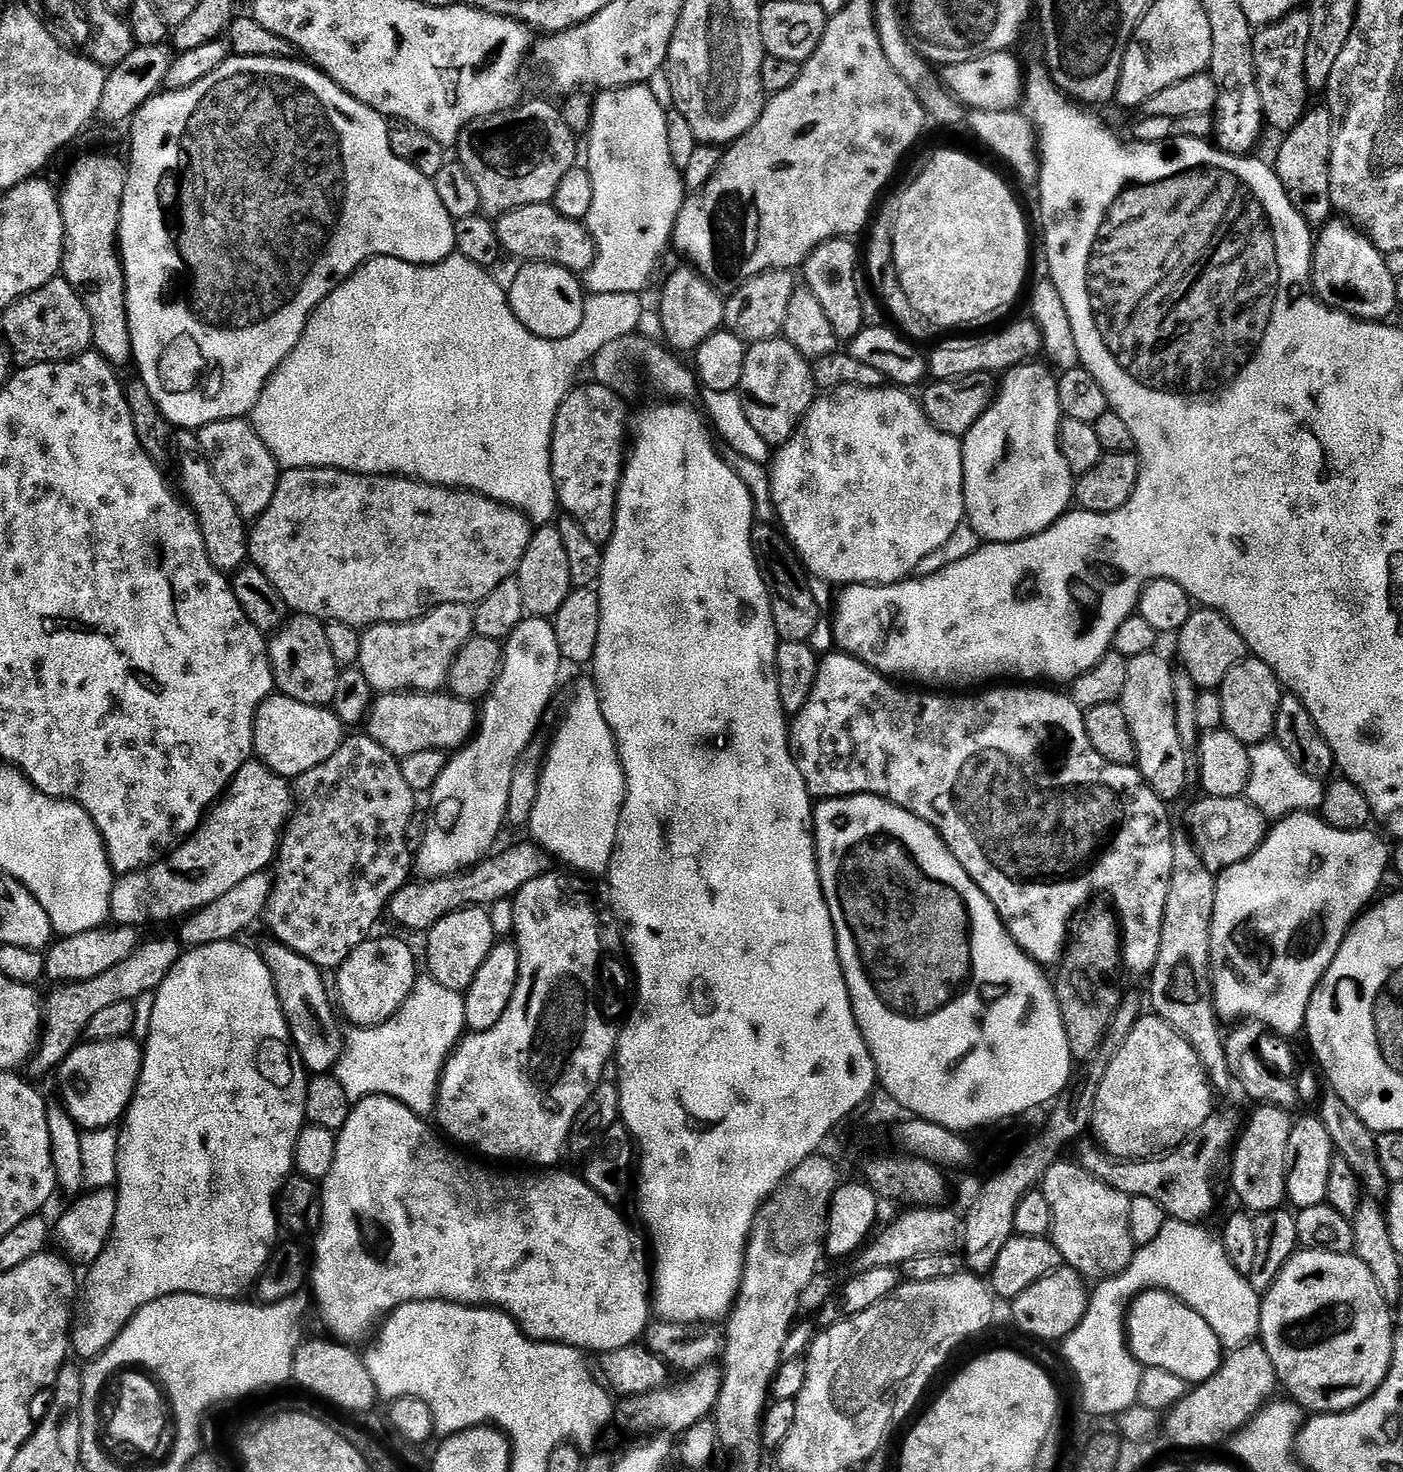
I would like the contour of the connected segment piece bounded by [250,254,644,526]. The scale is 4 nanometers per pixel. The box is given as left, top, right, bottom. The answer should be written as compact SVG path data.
M453 254L453 255L451 255L451 256L448 256L448 257L446 257L446 258L445 258L445 260L441 260L441 261L440 261L440 263L438 263L438 264L411 264L411 263L410 263L410 262L406 262L406 261L405 261L405 260L399 260L399 259L398 259L398 258L390 258L390 257L389 257L389 256L376 256L376 257L375 257L375 258L373 258L373 260L369 260L369 261L368 261L368 263L367 263L367 264L362 264L362 265L361 265L361 266L360 266L360 268L359 268L359 269L358 269L358 270L357 270L357 271L356 271L356 272L355 272L355 273L354 273L354 274L353 274L353 275L352 275L352 277L350 277L350 279L348 279L348 280L343 280L343 282L342 282L342 283L341 283L341 284L339 284L339 286L338 286L338 287L336 287L336 289L334 289L334 291L332 291L332 293L331 293L331 294L329 294L329 296L328 296L328 297L327 297L327 298L326 298L326 299L324 299L324 301L322 301L322 303L321 303L321 304L319 304L319 306L318 306L318 307L316 307L316 308L315 308L315 309L314 309L314 311L312 311L312 316L311 316L311 317L310 317L310 318L309 318L309 320L308 320L308 321L307 321L307 322L306 322L306 330L302 330L302 338L298 338L298 346L294 346L294 350L290 350L290 354L289 354L289 355L288 355L288 356L287 356L287 357L286 357L286 358L285 358L285 359L284 359L284 361L283 361L283 362L281 362L281 363L280 363L280 365L279 365L279 366L278 366L278 370L274 370L274 374L273 374L273 375L272 375L272 377L271 377L271 378L270 378L270 379L269 379L269 380L268 380L268 381L267 381L267 382L266 382L266 386L265 386L265 387L264 387L264 389L263 389L263 390L262 390L262 394L261 394L261 395L260 395L260 397L259 397L259 398L258 398L258 402L257 402L257 403L256 403L256 405L254 405L254 406L253 406L253 408L252 408L252 410L251 410L251 413L250 413L250 422L251 422L251 423L252 423L252 425L253 425L253 426L254 426L254 430L255 430L255 431L256 431L256 433L257 433L257 434L258 434L258 438L262 438L262 442L266 442L266 450L270 450L270 454L274 454L274 458L275 458L275 459L276 459L276 462L277 462L277 464L279 464L279 465L280 465L280 467L281 467L281 469L284 469L284 470L287 470L287 469L290 469L290 468L340 468L340 469L342 469L342 471L344 471L344 472L357 472L357 473L358 473L358 474L362 474L362 475L363 475L363 476L407 476L407 477L408 477L408 479L409 479L409 480L421 480L421 481L422 481L422 482L426 482L426 483L427 483L427 484L437 484L437 485L438 485L438 486L442 486L442 487L443 487L443 488L458 488L458 489L461 489L461 490L463 490L463 491L465 491L465 492L476 492L476 493L477 493L477 494L479 494L479 495L480 495L480 496L485 496L485 497L486 497L486 498L490 498L490 499L491 499L491 500L497 500L497 501L498 501L498 502L502 502L502 503L503 503L503 504L508 504L508 505L510 505L510 507L512 507L512 508L517 508L517 509L519 509L519 511L520 511L520 512L522 512L522 513L524 513L524 515L525 515L525 516L527 516L527 517L528 517L528 519L529 519L529 520L531 520L531 521L532 521L532 523L533 523L533 525L536 525L536 526L548 526L548 525L551 525L551 524L552 524L552 523L553 523L553 521L555 521L555 520L556 520L556 519L557 519L557 516L558 516L558 501L557 501L557 499L556 499L556 483L555 483L555 482L554 482L554 474L553 474L553 473L552 473L552 431L553 431L553 430L554 430L554 418L555 418L555 417L556 417L556 415L557 415L557 414L558 414L558 410L559 410L559 409L560 409L560 407L561 407L561 406L562 406L562 402L563 402L563 401L564 401L564 397L565 397L565 396L567 396L567 395L568 395L568 393L569 393L569 392L571 392L571 391L572 391L572 389L573 389L573 387L574 387L574 381L572 381L572 379L574 379L574 378L575 378L575 376L576 376L576 375L578 375L578 374L579 374L579 372L580 372L580 367L582 367L582 366L583 366L583 364L584 364L584 363L586 363L586 362L587 362L587 360L592 360L592 359L593 359L593 360L594 360L594 361L595 361L595 360L596 360L596 359L597 359L597 357L599 357L599 355L600 355L600 351L602 351L602 350L603 350L603 348L604 348L604 347L605 347L605 346L607 346L607 345L609 345L609 344L610 344L610 342L615 342L615 341L617 341L617 340L619 340L619 339L627 339L627 337L628 337L628 336L631 336L631 335L633 335L633 333L635 333L635 332L636 332L636 331L637 331L637 329L639 329L639 328L636 328L636 327L638 327L638 326L639 326L639 324L640 324L640 319L642 319L642 318L643 318L643 316L644 316L644 304L643 304L643 302L642 302L642 301L640 301L640 299L641 299L641 297L640 297L640 296L639 296L639 295L637 295L637 293L635 293L635 292L627 292L627 293L626 293L626 294L591 294L591 295L589 295L589 296L588 296L588 297L587 297L587 299L585 299L585 302L584 302L584 313L583 313L583 314L582 314L582 326L578 326L578 330L577 330L577 331L576 331L576 332L575 332L575 333L574 333L574 334L570 334L570 335L569 335L569 336L567 336L567 337L566 337L566 338L562 338L562 339L561 339L561 340L557 340L557 341L555 341L555 343L553 343L553 341L550 341L550 340L544 340L544 339L543 339L543 338L541 338L541 337L540 337L540 336L535 336L535 334L534 334L534 333L532 333L532 332L531 332L531 331L530 331L530 330L526 330L526 326L522 326L522 322L518 322L518 318L517 318L517 317L516 317L516 316L515 316L515 314L514 314L514 313L513 313L513 312L512 312L512 308L511 308L511 306L509 306L509 304L508 304L508 294L507 294L507 291L506 291L506 288L505 288L505 285L503 285L503 286L502 286L502 285L500 285L500 284L499 284L499 282L498 282L498 281L496 281L496 280L495 280L495 278L494 278L494 277L492 277L492 276L491 276L491 274L492 274L492 272L491 272L491 271L489 271L489 269L488 269L488 268L487 268L487 267L480 267L480 266L478 266L478 265L476 265L476 264L475 264L475 263L474 263L474 262L472 262L472 261L470 261L470 260L467 260L467 258L465 258L465 257L464 257L464 256L462 256L462 255L459 255L459 254Z

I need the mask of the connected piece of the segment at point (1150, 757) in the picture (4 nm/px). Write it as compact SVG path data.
M1159 651L1147 652L1146 654L1138 654L1138 658L1129 660L1128 669L1126 670L1126 690L1122 690L1122 698L1120 699L1120 709L1126 714L1126 722L1130 722L1130 732L1134 734L1134 746L1136 747L1136 763L1135 767L1139 768L1142 778L1154 790L1154 794L1158 794L1158 798L1165 802L1173 802L1184 792L1184 787L1187 786L1188 780L1188 760L1190 754L1182 746L1182 738L1178 738L1178 722L1176 721L1176 703L1174 702L1174 682L1172 681L1173 665L1168 665L1168 660L1164 656L1160 656Z

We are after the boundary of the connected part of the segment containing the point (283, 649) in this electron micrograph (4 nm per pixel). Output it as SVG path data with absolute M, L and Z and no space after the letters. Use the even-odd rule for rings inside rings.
M293 615L288 623L268 640L268 657L272 663L272 679L279 695L294 698L306 706L329 707L338 691L341 667L330 651L325 621L313 616Z

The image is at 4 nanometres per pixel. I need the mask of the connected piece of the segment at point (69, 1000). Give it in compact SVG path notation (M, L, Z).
M175 939L148 940L141 943L126 958L126 962L118 962L118 966L106 970L106 974L98 974L98 978L74 980L70 984L60 984L48 1000L42 1004L42 1031L38 1043L30 1057L26 1072L33 1081L41 1082L48 1075L55 1073L77 1044L85 1039L84 1031L90 1026L90 1018L94 1018L103 1009L114 1006L114 1002L135 1002L142 994L155 992L162 986L166 974L180 961L182 948Z

